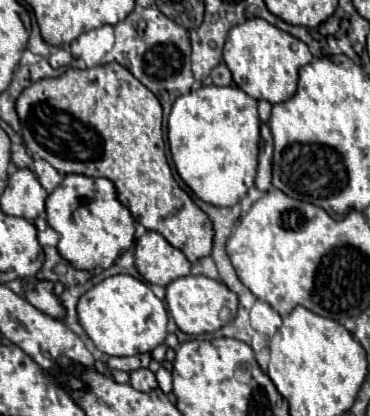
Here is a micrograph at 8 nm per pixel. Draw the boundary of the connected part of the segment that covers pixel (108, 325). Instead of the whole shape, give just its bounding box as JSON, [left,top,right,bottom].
[77,274,167,356]

